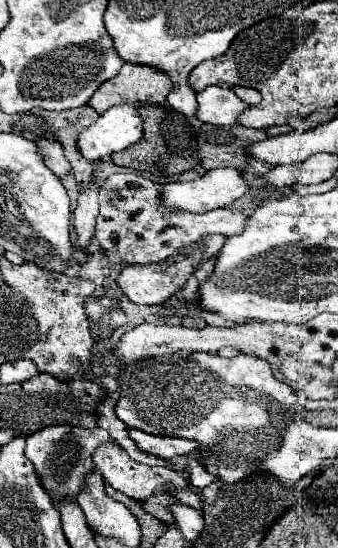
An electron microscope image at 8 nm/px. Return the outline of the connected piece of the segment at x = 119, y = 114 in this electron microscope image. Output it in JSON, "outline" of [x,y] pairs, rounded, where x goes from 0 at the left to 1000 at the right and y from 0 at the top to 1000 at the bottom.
{"outline":[[[355,192],[355,195],[320,199],[314,206],[302,206],[290,214],[290,221],[272,232],[249,235],[231,246],[225,265],[231,265],[231,276],[243,279],[243,286],[254,286],[260,294],[290,294],[290,290],[302,290],[314,283],[331,283],[343,276],[373,272],[379,265],[402,261],[414,250],[420,250],[420,217],[408,214],[408,195]]]}

